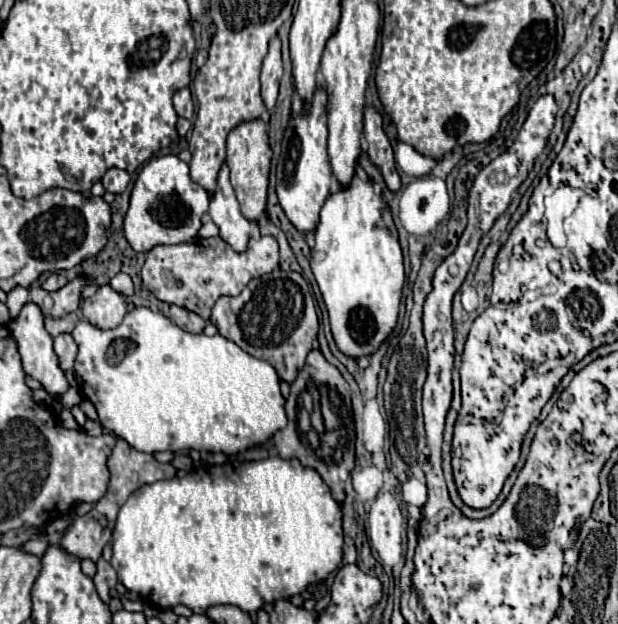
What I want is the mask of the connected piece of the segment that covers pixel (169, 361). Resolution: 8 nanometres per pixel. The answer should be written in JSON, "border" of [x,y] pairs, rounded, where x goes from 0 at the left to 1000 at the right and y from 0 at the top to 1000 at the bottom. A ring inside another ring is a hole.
{"border":[[[235,490],[209,497],[199,516],[183,529],[163,529],[131,513],[115,532],[128,554],[121,599],[138,638],[150,644],[160,676],[173,692],[206,705],[228,724],[293,724],[338,721],[383,728],[435,705],[445,689],[464,679],[461,641],[451,628],[451,603],[445,590],[400,564],[358,535],[306,535],[277,516],[267,503]]]}

